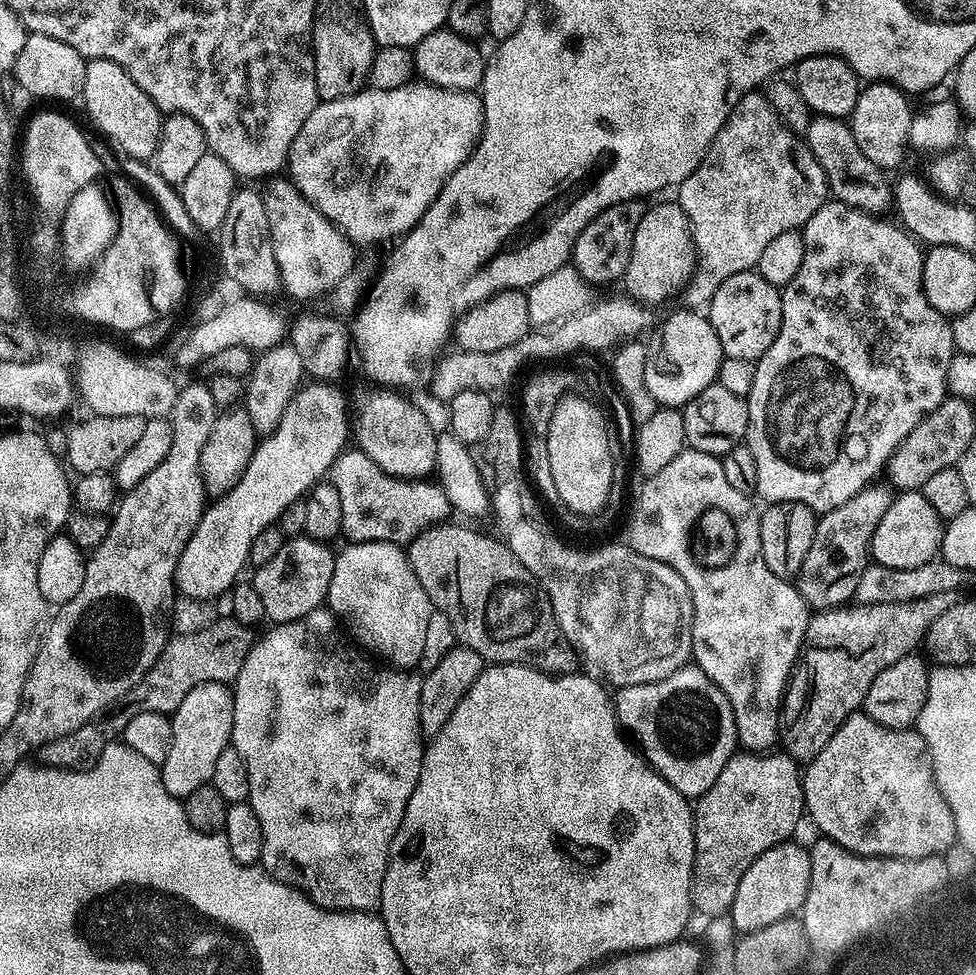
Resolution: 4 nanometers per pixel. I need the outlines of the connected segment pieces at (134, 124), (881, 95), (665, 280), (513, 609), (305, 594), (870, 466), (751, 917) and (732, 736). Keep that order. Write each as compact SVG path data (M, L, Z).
M88 60L86 63L86 82L82 93L84 108L92 115L92 120L105 132L103 135L123 155L136 159L151 161L160 141L160 125L162 113L154 106L154 102L122 70L120 64L109 60Z
M868 82L861 87L860 97L854 106L850 117L850 127L854 134L854 139L858 142L858 147L874 166L883 170L896 168L904 160L904 148L909 147L908 125L910 119L910 109L908 110L909 97L901 89L891 82Z
M678 202L645 207L642 222L634 230L630 262L622 277L627 295L645 306L660 304L671 296L679 297L696 268L696 247L692 227Z
M441 522L423 528L413 540L408 541L406 551L410 566L418 582L422 582L422 590L426 590L433 609L445 612L450 622L454 622L457 641L492 664L525 664L527 668L549 674L575 673L578 668L576 651L562 634L548 596L534 583L530 570L514 558L503 539L495 540L484 532L452 523Z
M307 534L293 536L285 539L282 550L278 550L266 566L251 573L250 582L262 597L262 610L273 625L294 622L327 601L336 561L336 552L328 548L331 547L325 541L313 540Z
M832 198L821 206L809 220L804 223L802 229L804 233L804 245L806 246L806 254L802 254L802 266L798 269L798 274L794 274L794 278L790 283L783 285L780 297L782 298L782 326L778 330L778 334L774 338L774 342L770 346L770 350L766 350L766 354L762 354L760 359L756 361L756 373L754 374L754 386L748 395L748 435L746 443L750 454L754 454L754 462L758 462L758 486L757 493L762 497L765 496L765 501L777 504L778 502L790 502L791 500L802 499L807 508L811 508L817 514L823 514L834 510L838 506L842 506L844 502L849 502L850 498L854 498L856 494L863 490L864 487L871 484L887 469L888 462L893 454L898 450L899 446L912 430L920 422L925 420L934 410L938 410L938 406L943 402L945 396L949 395L948 390L948 371L950 370L950 362L956 352L954 346L954 338L952 337L952 326L949 317L944 316L938 310L934 310L934 306L930 306L930 302L924 293L924 258L925 253L922 251L921 245L918 243L915 236L911 232L905 230L899 223L891 224L888 220L882 219L879 215L871 212L864 212L860 208L846 205L838 199Z
M785 842L766 850L766 854L759 856L754 866L742 874L730 913L737 933L762 930L762 926L795 917L803 909L810 886L810 858L809 849L796 843Z
M685 666L670 674L670 678L662 678L658 682L642 686L621 688L615 693L614 707L621 729L629 733L632 731L636 735L635 743L644 759L656 769L659 776L666 778L666 782L670 782L670 786L674 786L674 790L678 790L685 798L698 798L706 794L706 790L714 786L714 778L722 774L722 766L726 766L726 762L737 751L734 710L726 694L718 690L718 686L701 668Z

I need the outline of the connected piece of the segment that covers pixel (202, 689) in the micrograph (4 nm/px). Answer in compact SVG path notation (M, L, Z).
M202 682L202 686L194 686L194 690L182 698L182 706L171 713L170 719L170 754L166 754L166 762L159 765L160 777L169 794L183 798L211 781L218 757L231 745L234 726L232 688L218 682Z

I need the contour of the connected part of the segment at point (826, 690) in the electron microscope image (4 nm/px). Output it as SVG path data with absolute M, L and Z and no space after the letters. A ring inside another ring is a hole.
M942 590L942 594L930 594L926 598L910 602L859 604L817 611L808 621L803 651L798 657L798 667L789 679L782 701L783 751L797 762L812 761L826 746L826 742L834 738L838 726L842 726L846 718L861 711L870 690L870 682L874 682L874 678L878 678L878 674L882 674L886 666L894 666L898 658L913 655L923 645L924 636L934 618L938 618L938 614L946 614L946 610L950 610L950 606L954 606L957 599L956 592Z

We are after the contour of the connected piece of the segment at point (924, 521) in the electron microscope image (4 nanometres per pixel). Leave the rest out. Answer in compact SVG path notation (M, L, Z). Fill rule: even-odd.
M904 490L895 497L892 505L874 530L870 556L875 563L898 570L910 570L914 566L928 564L940 556L940 543L946 524L940 515L926 502L923 491Z

